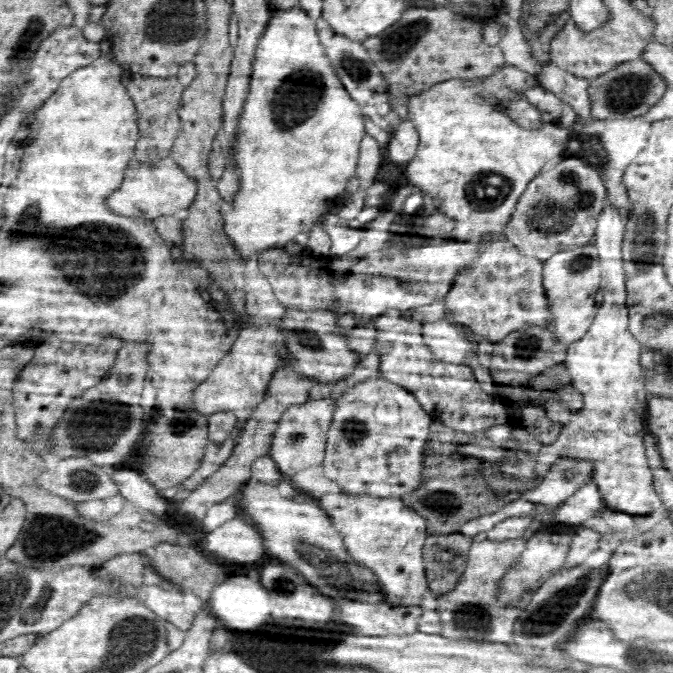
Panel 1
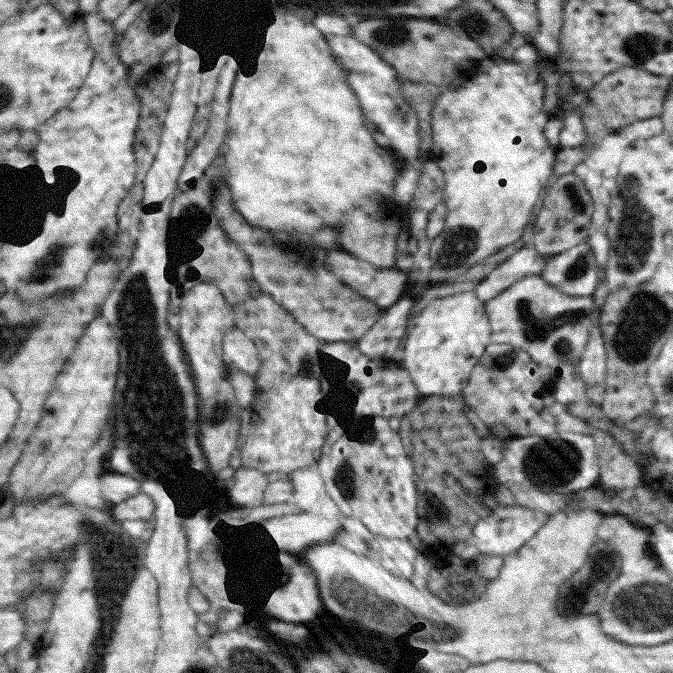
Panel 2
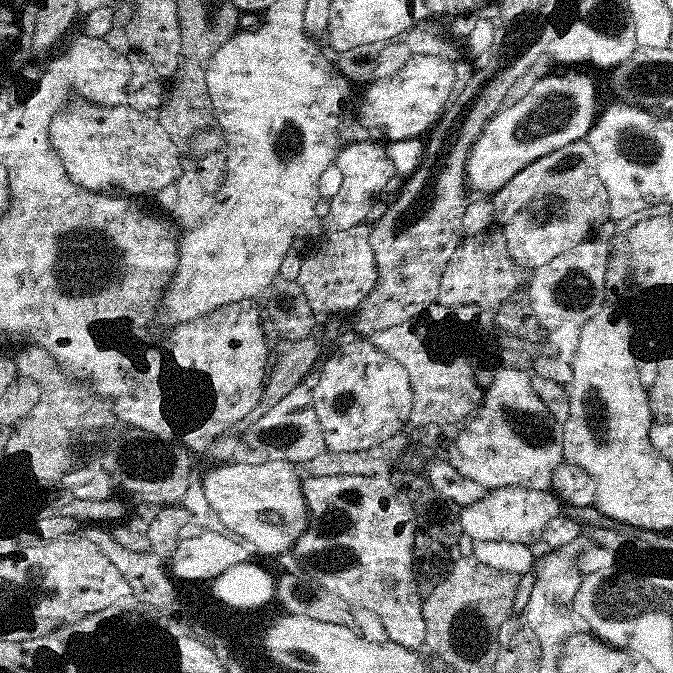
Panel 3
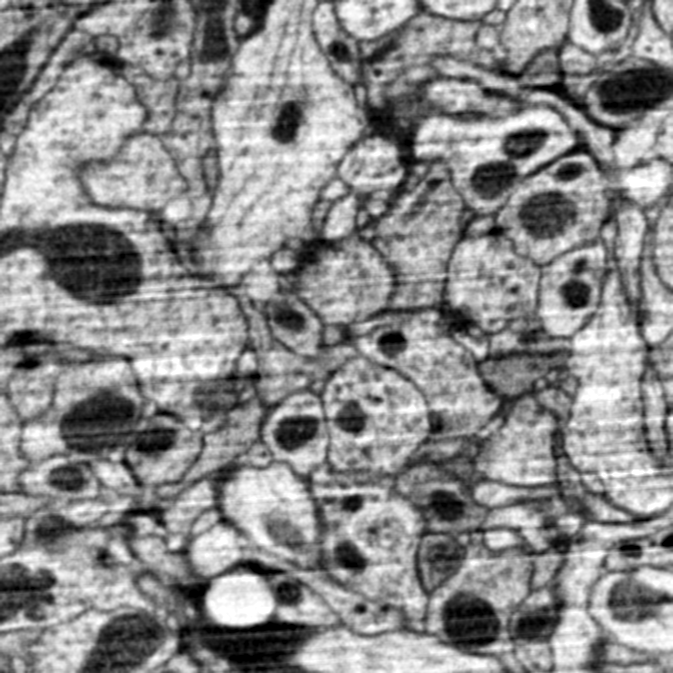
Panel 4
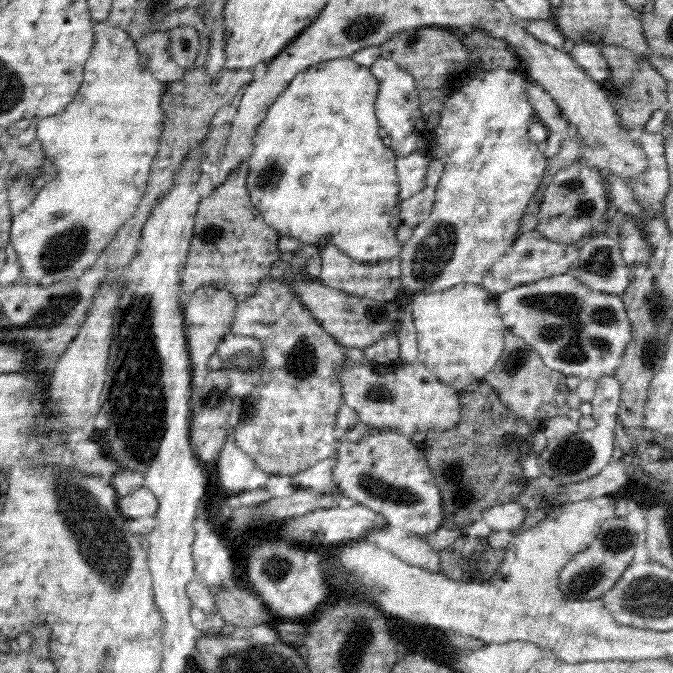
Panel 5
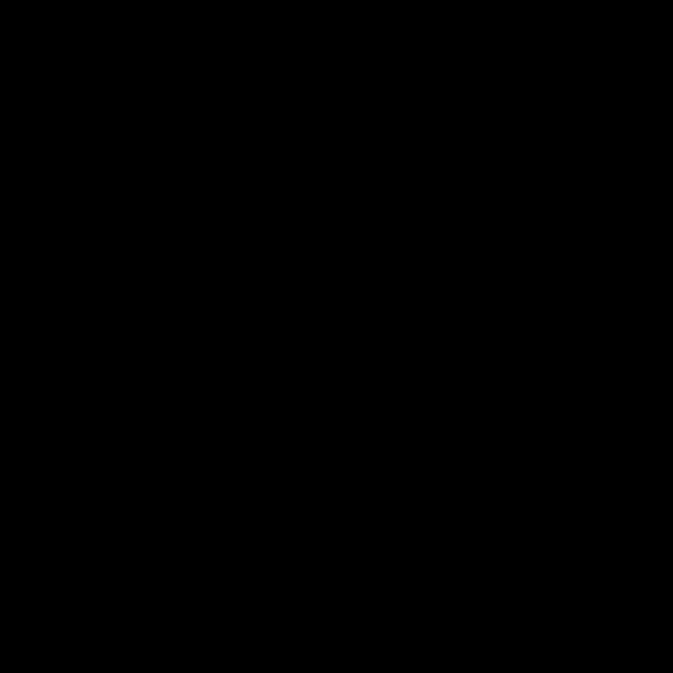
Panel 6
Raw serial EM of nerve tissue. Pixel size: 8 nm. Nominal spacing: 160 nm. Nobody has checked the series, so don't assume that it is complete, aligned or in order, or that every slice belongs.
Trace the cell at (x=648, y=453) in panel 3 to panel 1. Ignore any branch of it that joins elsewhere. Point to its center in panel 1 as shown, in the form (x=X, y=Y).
(x=610, y=431)

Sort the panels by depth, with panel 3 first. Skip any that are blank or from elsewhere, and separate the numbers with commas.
3, 4, 1, 2, 5

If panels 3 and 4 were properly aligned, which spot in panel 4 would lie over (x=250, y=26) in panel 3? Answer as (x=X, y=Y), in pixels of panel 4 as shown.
(x=257, y=25)

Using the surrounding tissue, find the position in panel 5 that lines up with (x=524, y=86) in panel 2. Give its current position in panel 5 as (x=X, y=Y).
(x=519, y=82)

